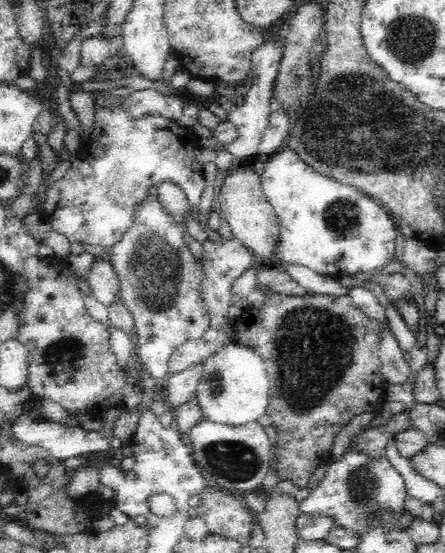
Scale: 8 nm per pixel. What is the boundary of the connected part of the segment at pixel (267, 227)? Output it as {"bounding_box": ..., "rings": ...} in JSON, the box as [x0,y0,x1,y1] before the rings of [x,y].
{"bounding_box":[215,163,280,267],"rings":[[[252,163],[235,164],[225,174],[222,177],[215,209],[230,224],[233,238],[243,247],[250,249],[260,260],[261,266],[277,267],[278,260],[274,254],[274,245],[280,235],[280,226],[272,206],[264,196],[260,175],[252,169]]]}

